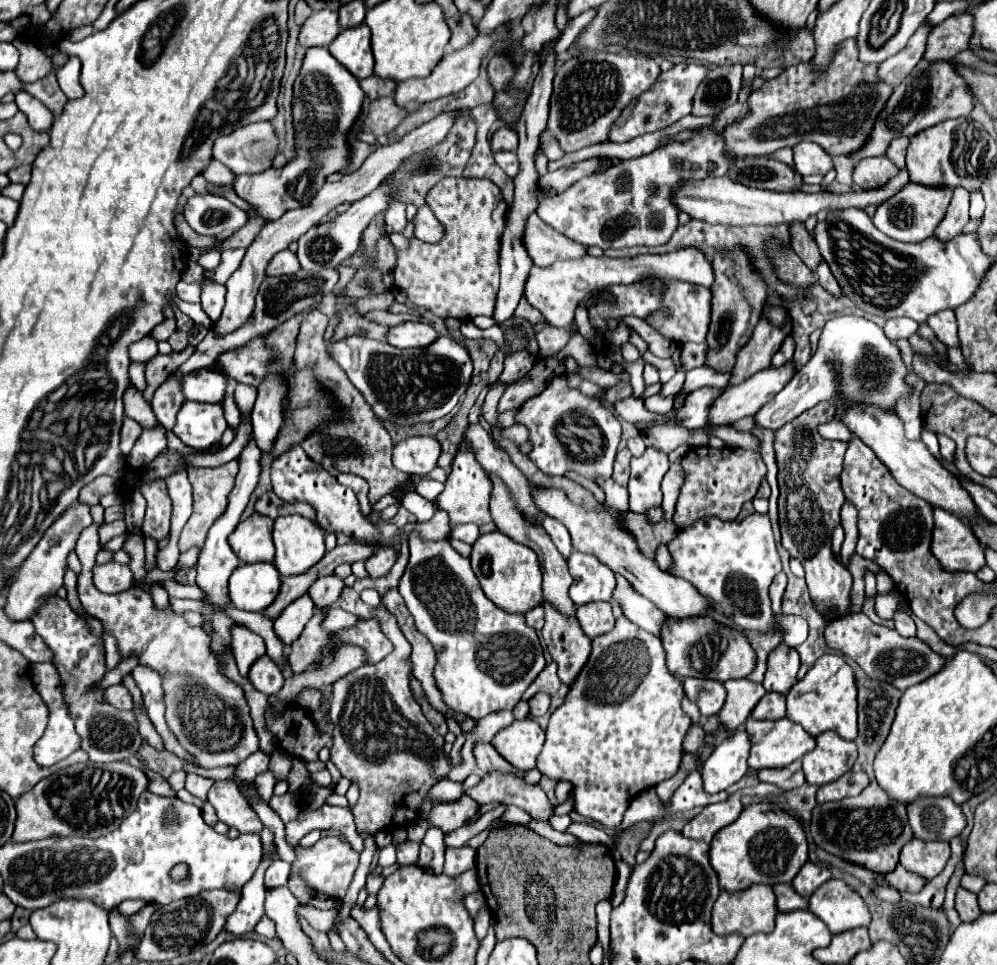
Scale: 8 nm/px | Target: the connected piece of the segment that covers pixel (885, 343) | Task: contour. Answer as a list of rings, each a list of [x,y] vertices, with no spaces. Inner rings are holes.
[[[836,316],[826,322],[818,350],[810,362],[756,414],[756,424],[778,430],[820,402],[834,402],[836,394],[840,394],[844,402],[872,402],[872,406],[884,406],[884,410],[896,412],[896,402],[912,394],[912,386],[904,382],[910,372],[912,370],[902,360],[900,348],[886,338],[880,326],[860,316]],[[836,362],[842,364],[840,374],[836,374]]]

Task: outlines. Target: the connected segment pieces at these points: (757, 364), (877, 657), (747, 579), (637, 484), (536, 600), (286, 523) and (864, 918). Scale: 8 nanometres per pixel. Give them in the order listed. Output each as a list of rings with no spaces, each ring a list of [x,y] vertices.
[[[760,316],[760,322],[756,324],[752,338],[740,348],[736,356],[736,366],[730,376],[730,384],[740,384],[758,370],[764,370],[770,366],[772,356],[780,348],[782,340],[790,334],[792,322],[788,320],[788,326],[772,326],[768,318]]]
[[[848,614],[844,618],[836,618],[826,626],[826,644],[852,658],[870,678],[876,680],[886,680],[898,690],[906,690],[914,684],[924,682],[928,676],[934,676],[936,672],[942,670],[946,664],[946,658],[938,652],[934,652],[926,642],[920,638],[904,638],[896,634],[894,628],[888,626],[878,626],[874,624],[866,614]]]
[[[754,512],[740,522],[722,522],[714,516],[702,518],[690,528],[680,530],[678,538],[668,544],[668,550],[674,560],[674,576],[694,584],[710,606],[730,618],[738,628],[758,630],[762,634],[778,630],[782,632],[782,644],[792,648],[806,640],[808,624],[802,616],[774,614],[770,608],[768,586],[782,570],[782,564],[774,546],[768,514]]]
[[[648,446],[642,456],[630,460],[630,470],[630,510],[646,514],[650,508],[658,508],[662,504],[660,482],[668,470],[668,454]]]
[[[500,530],[482,534],[472,546],[472,570],[480,580],[484,594],[506,612],[528,612],[530,608],[542,602],[542,572],[538,564],[538,556],[524,544],[514,542]]]
[[[280,516],[274,520],[274,566],[282,576],[304,574],[324,556],[324,534],[304,516]]]
[[[828,880],[810,896],[810,912],[818,916],[832,934],[868,926],[870,914],[862,898],[842,880]]]

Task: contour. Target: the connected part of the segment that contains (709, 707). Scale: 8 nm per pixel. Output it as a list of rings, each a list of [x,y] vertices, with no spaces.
[[[684,678],[684,692],[690,702],[700,708],[704,718],[718,714],[726,700],[726,688],[722,682],[704,680],[704,678]]]

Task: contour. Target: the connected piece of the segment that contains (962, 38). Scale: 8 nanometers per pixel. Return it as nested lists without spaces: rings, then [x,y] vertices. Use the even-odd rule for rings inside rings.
[[[954,14],[938,24],[928,36],[924,58],[934,60],[952,60],[960,50],[968,48],[972,36],[972,14]]]

